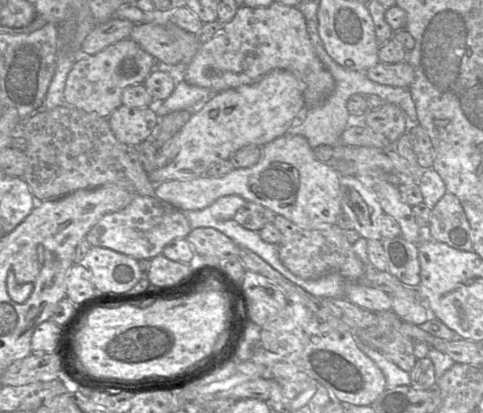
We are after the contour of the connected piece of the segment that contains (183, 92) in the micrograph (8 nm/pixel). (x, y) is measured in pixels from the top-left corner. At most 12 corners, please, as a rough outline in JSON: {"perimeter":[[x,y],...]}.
{"perimeter":[[182,80],[167,99],[148,108],[158,117],[179,110],[193,112],[213,94]]}

